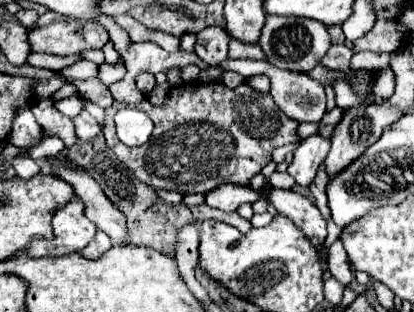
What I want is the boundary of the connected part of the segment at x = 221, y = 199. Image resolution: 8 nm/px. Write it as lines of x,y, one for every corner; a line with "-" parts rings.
220,184
218,188
214,188
212,192
208,192
204,196
204,202
212,208
224,210
224,212
236,212
236,208
244,202
252,204
256,200
264,200
266,196
262,194
262,190
252,190
246,184

